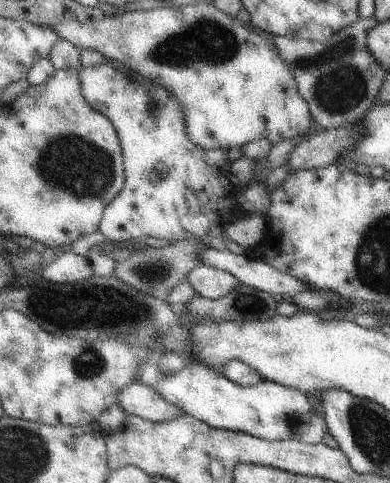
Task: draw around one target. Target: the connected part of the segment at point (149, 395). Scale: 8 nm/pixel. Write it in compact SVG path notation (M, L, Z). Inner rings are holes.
M138 382L122 389L118 402L126 413L142 420L174 421L178 415L186 415L179 407L168 403L156 389Z

